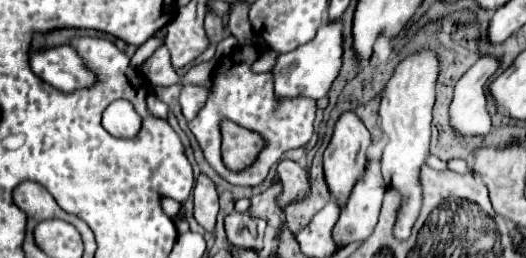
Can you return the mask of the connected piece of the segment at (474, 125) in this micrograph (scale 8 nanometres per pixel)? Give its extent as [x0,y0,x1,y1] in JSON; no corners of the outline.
[449,58,499,138]

